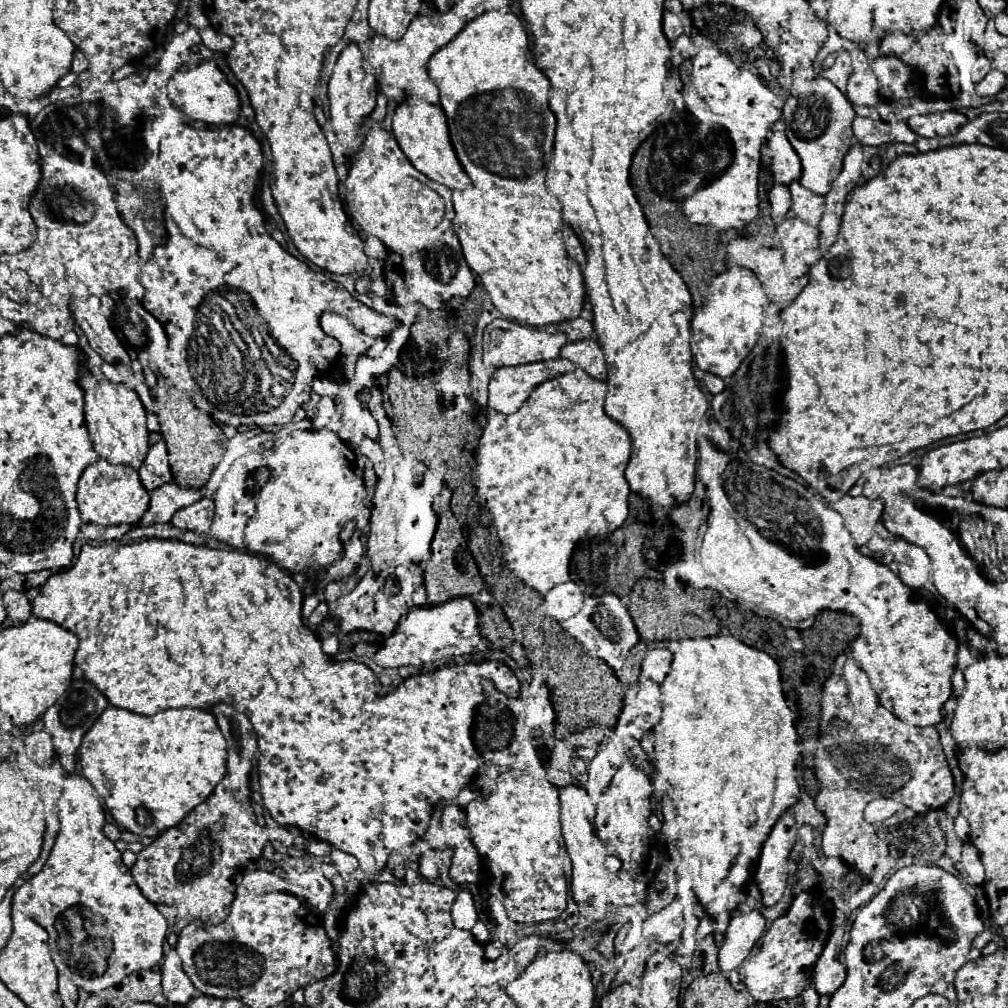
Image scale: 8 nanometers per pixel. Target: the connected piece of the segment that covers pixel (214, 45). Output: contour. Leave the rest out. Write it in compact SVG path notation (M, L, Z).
M202 28L200 38L202 38L202 44L212 52L228 52L232 48L232 40L226 34L216 32L214 28Z

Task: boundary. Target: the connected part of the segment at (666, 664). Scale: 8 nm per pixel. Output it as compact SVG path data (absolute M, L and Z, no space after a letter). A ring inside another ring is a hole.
M650 648L644 662L642 662L642 674L662 682L662 678L668 674L672 664L672 652L668 648Z

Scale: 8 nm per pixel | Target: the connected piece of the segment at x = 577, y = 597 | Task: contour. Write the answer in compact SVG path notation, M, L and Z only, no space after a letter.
M572 580L552 588L544 596L546 610L556 622L562 622L562 620L574 616L582 608L582 600L584 600L584 594L580 592L580 588Z

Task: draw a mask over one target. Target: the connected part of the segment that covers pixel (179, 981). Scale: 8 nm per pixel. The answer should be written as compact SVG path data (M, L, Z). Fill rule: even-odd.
M174 948L164 956L160 972L162 972L164 996L168 998L170 1004L188 1004L194 998L196 988L190 982L190 978L186 976L180 956Z

